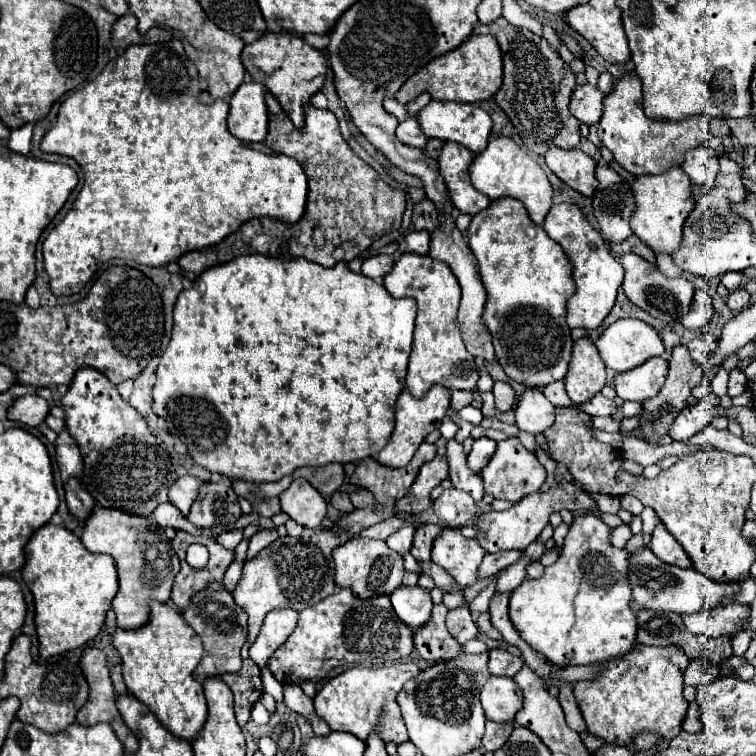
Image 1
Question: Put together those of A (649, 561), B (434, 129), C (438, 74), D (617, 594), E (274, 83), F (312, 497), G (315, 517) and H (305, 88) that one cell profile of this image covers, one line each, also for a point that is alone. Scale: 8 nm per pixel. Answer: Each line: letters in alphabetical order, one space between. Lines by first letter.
A
B
C
D
E H
F G

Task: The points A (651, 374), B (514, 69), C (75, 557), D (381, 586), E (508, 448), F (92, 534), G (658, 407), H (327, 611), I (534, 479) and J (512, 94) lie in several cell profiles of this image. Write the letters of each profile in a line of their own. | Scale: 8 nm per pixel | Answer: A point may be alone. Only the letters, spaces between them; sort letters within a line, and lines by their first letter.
A
B J
C
D
E I
F
G
H

